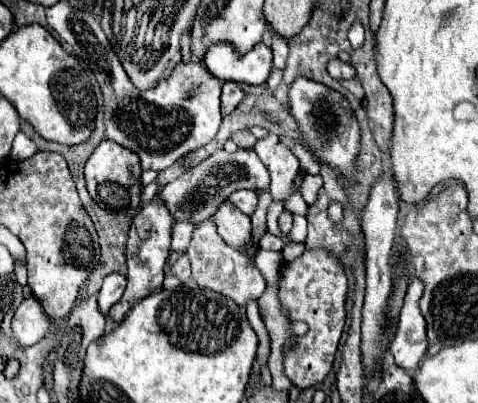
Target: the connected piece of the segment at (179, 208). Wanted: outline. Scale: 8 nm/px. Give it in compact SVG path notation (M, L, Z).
M237 149L235 153L215 151L211 157L207 157L199 165L187 169L179 179L159 189L157 197L167 203L175 221L189 219L191 223L201 223L213 215L215 205L219 201L227 199L233 191L239 191L239 189L253 189L253 191L269 189L269 173L253 149L249 151Z

